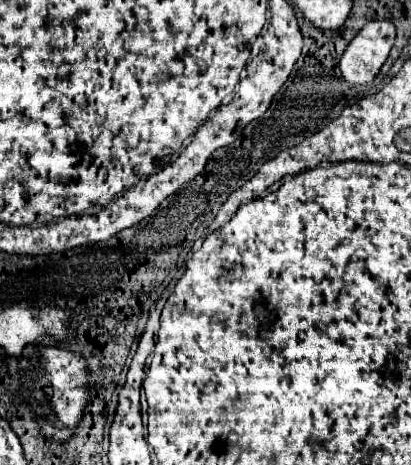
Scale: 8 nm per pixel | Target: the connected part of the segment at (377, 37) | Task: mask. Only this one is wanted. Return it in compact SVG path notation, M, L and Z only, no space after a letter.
M369 21L347 45L343 57L339 59L339 67L343 79L351 85L367 85L371 83L395 41L395 27L389 21Z

